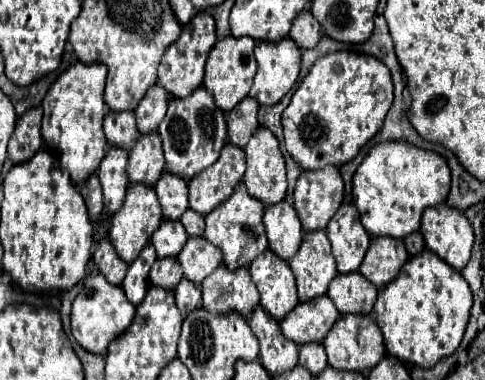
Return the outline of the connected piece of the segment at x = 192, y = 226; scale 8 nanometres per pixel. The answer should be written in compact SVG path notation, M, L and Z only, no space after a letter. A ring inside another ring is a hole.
M189 208L189 210L181 216L181 224L185 226L185 230L187 230L189 236L203 236L203 230L205 230L205 216Z

